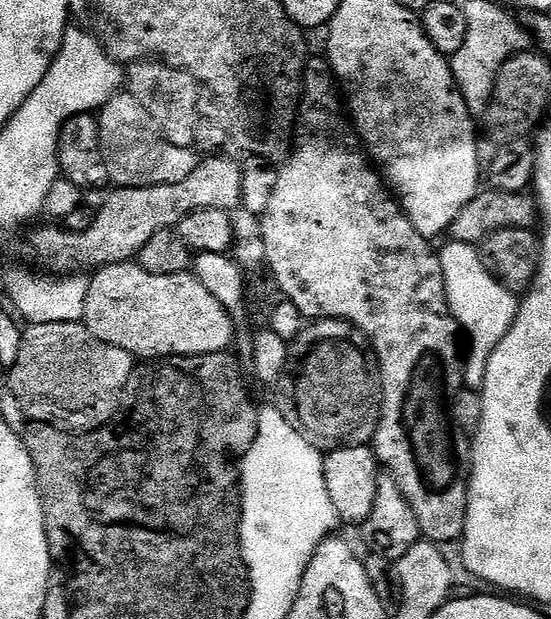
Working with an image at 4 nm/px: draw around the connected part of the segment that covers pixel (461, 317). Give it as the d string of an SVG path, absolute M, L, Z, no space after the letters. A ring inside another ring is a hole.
M445 242L444 248L439 248L440 264L444 274L444 284L448 294L448 308L456 318L457 324L468 334L472 342L472 352L467 352L464 368L464 382L469 388L480 389L484 385L484 370L489 357L496 346L506 337L516 319L518 299L482 265L480 252L473 244Z

